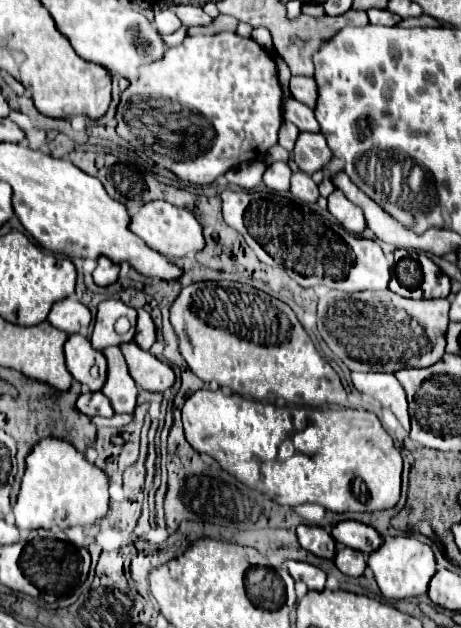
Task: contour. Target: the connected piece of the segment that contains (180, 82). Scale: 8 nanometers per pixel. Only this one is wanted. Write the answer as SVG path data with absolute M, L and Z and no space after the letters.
M236 32L184 38L182 44L168 48L162 60L140 68L140 78L120 96L116 120L116 132L158 166L168 168L186 182L212 184L214 178L228 172L228 168L264 158L278 142L282 124L282 88L274 58L252 38L242 38Z

